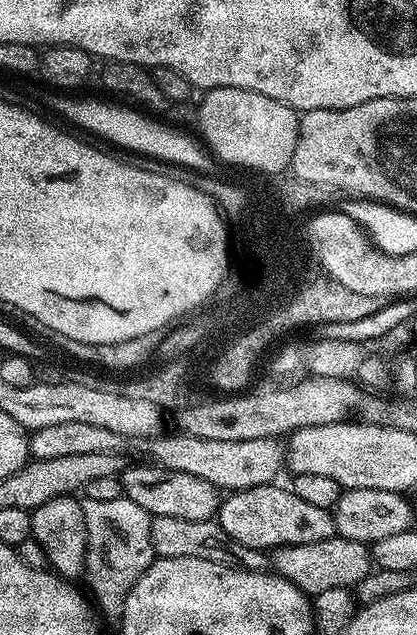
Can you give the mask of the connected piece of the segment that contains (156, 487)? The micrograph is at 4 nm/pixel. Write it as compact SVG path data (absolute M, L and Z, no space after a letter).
M130 468L121 473L122 491L125 497L142 506L151 517L168 516L184 518L188 522L204 522L214 520L218 514L220 490L206 482L204 478L196 478L192 474L173 472L158 468Z

